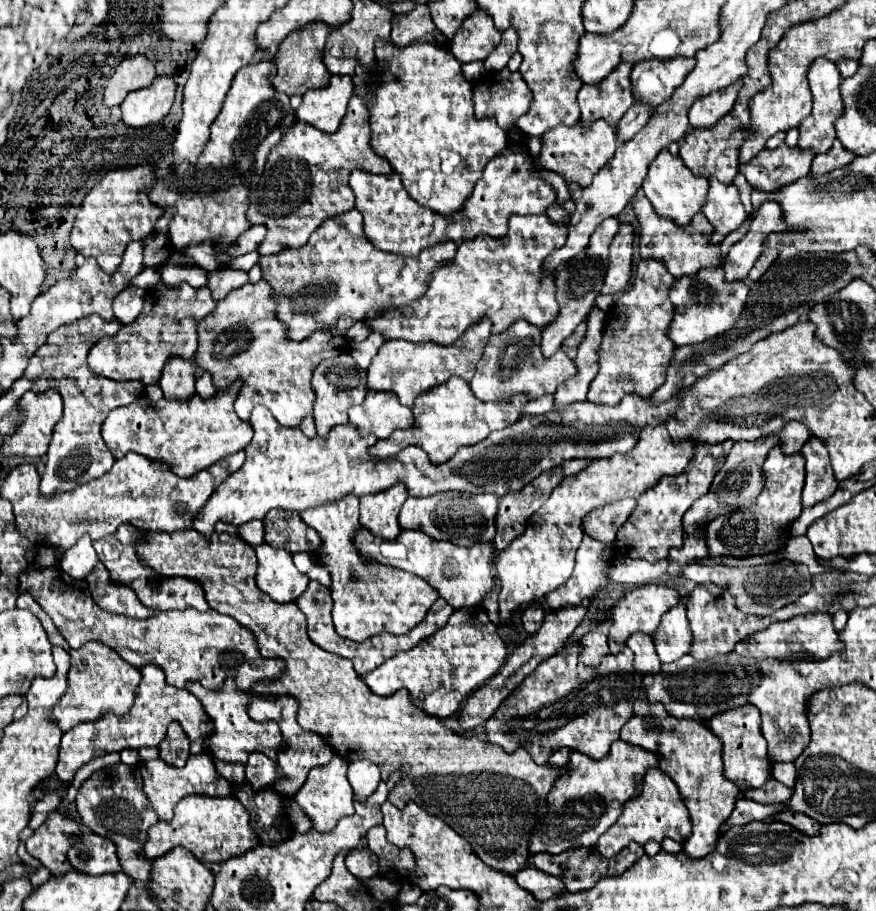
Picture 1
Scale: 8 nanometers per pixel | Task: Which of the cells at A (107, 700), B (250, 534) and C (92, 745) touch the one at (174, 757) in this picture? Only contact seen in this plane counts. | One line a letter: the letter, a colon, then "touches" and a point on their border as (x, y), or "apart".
A: apart
B: apart
C: touches (184, 731)

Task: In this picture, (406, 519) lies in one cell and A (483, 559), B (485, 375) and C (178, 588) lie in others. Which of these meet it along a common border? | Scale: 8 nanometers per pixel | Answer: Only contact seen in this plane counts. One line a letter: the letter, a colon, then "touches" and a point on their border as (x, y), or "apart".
A: touches (445, 540)
B: apart
C: apart

